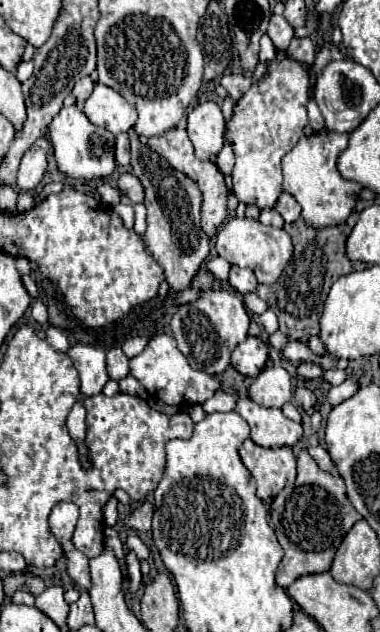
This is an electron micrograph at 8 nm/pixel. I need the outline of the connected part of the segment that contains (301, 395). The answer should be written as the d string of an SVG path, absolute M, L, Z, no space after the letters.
M297 388L293 398L295 398L295 404L297 404L299 408L303 408L303 410L309 410L309 408L317 402L315 394L313 394L309 388Z

